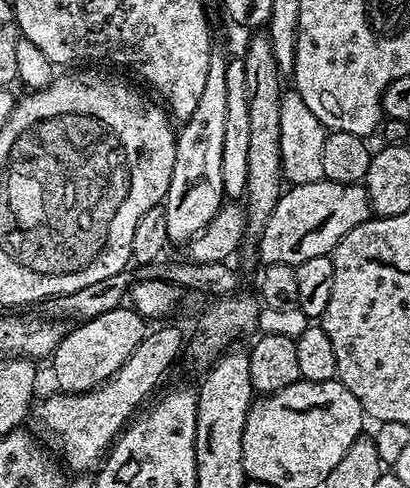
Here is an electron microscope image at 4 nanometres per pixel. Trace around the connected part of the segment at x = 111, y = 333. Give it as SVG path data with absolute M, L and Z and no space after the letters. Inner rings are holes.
M121 304L115 310L75 324L55 346L55 359L51 366L59 381L58 389L63 392L82 392L98 386L100 382L106 382L145 337L143 323L143 315L134 308Z

